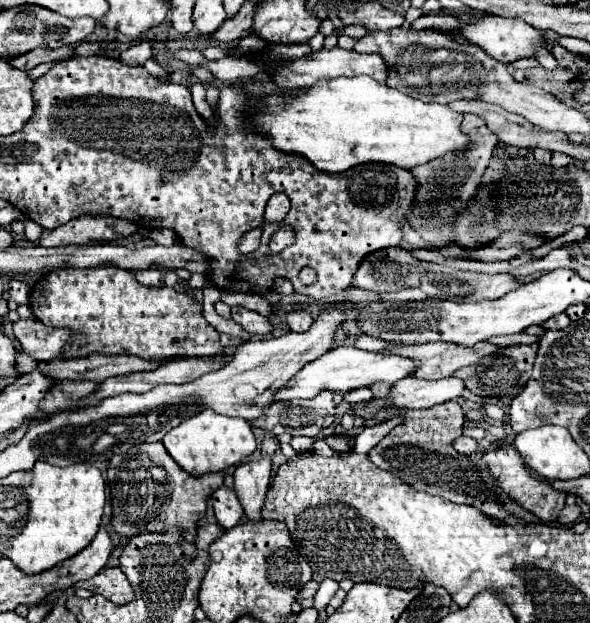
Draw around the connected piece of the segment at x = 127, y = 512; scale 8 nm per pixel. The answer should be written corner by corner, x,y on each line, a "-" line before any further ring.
140,443
126,455
114,455
106,471
112,497
112,525
120,535
138,535
178,527
184,531
182,549
186,557
194,557
196,521
206,513
206,499
224,483
224,473
206,473
202,477
188,475
168,455
162,443

